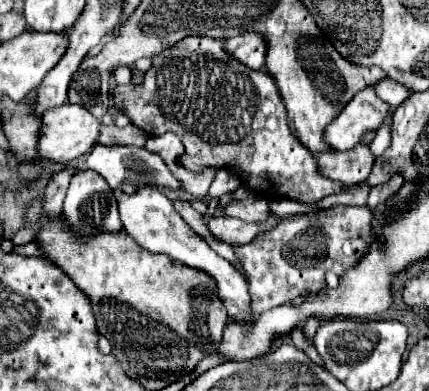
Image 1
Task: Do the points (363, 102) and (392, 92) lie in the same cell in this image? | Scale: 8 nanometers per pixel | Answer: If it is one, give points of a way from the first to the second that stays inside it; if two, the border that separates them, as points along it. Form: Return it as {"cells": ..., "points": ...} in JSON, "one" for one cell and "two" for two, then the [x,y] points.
{"cells":"two","points":[[374,86],[376,93],[380,96],[380,99],[383,99],[386,103],[388,103],[392,110]]}

